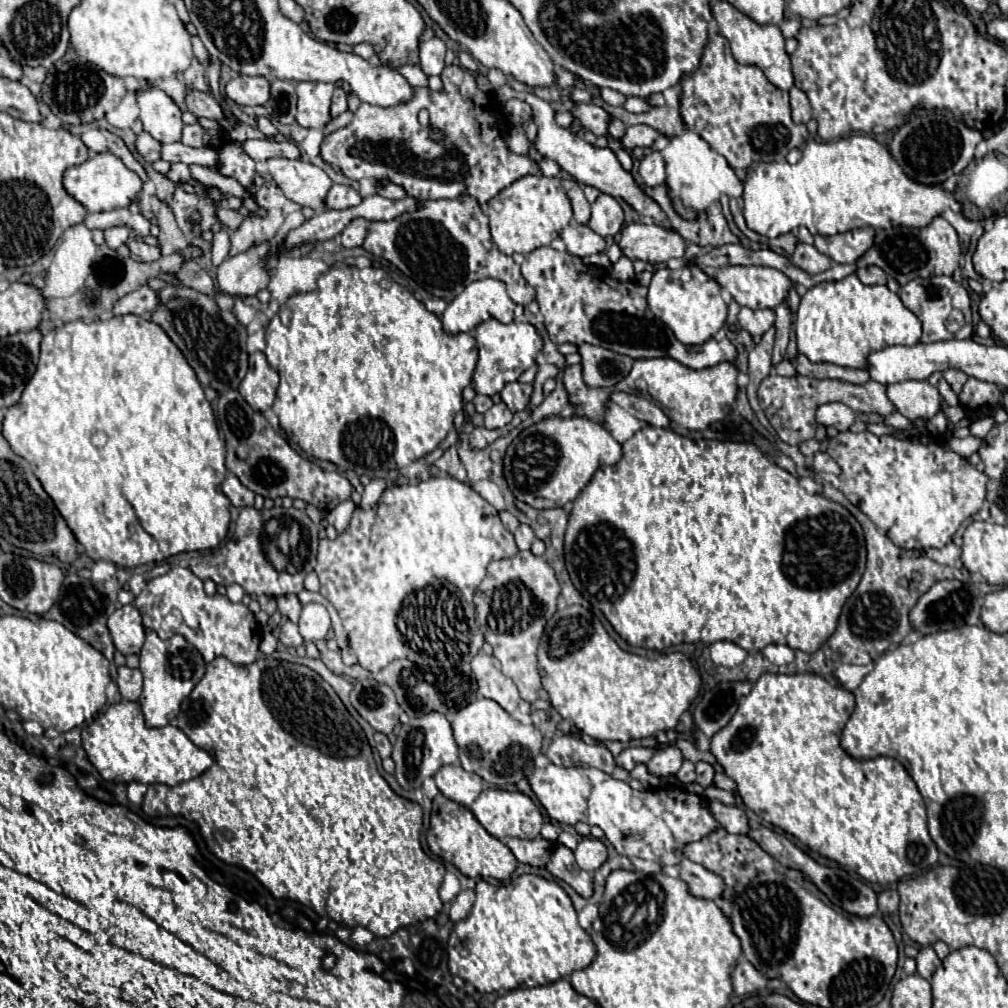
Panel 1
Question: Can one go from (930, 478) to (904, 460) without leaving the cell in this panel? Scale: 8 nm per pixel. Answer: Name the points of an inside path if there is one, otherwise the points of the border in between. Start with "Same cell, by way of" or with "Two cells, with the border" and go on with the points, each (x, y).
Same cell, by way of (918, 468)

